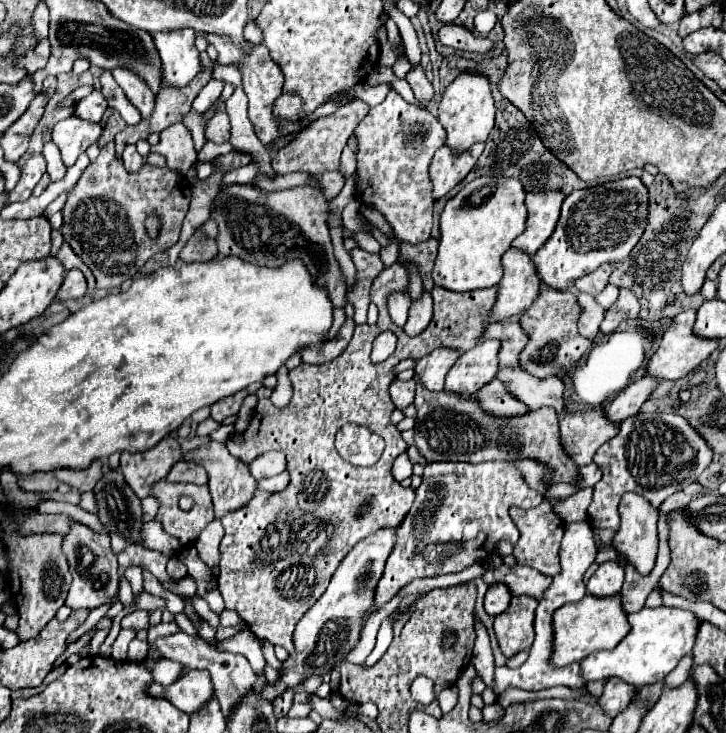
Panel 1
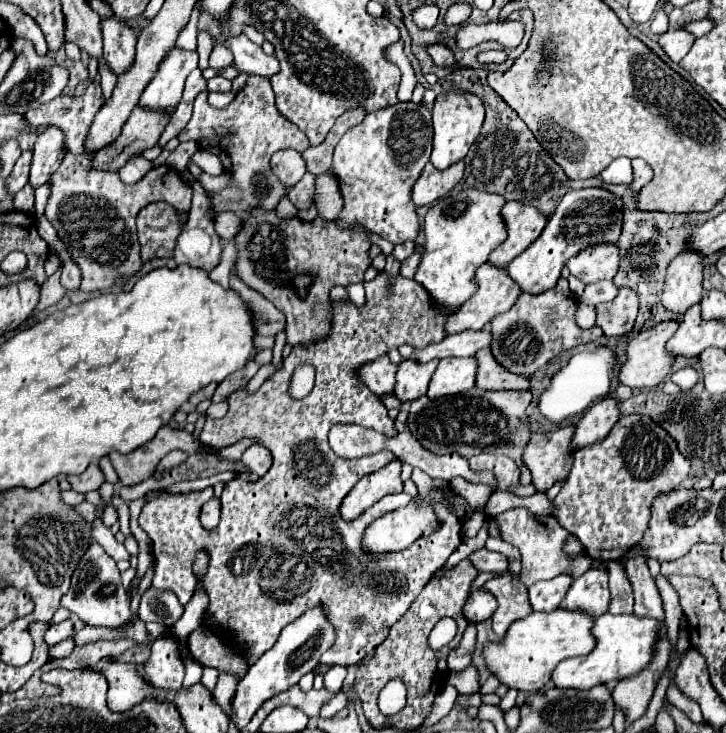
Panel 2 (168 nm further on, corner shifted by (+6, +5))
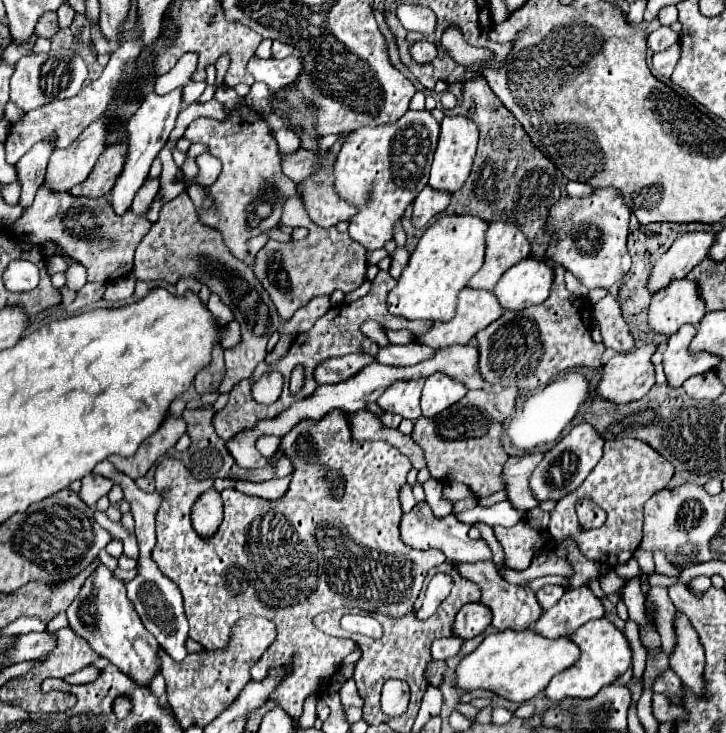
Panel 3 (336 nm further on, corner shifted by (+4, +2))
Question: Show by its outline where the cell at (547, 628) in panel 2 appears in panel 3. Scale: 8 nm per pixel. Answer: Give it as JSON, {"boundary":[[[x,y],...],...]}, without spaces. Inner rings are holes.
{"boundary":[[[506,629],[494,635],[488,635],[476,651],[466,655],[458,669],[456,669],[456,685],[470,691],[476,687],[496,691],[500,697],[510,699],[514,703],[524,703],[536,695],[540,695],[550,679],[560,673],[562,669],[574,665],[580,657],[578,645],[570,641],[568,635],[550,639],[534,629],[524,629],[524,631],[514,631]]]}

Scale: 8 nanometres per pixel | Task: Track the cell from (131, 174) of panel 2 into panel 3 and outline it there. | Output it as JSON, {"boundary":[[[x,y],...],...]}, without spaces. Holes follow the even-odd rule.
{"boundary":[[[146,177],[146,179],[144,179],[142,187],[138,189],[138,193],[136,193],[134,201],[132,201],[134,213],[142,215],[142,213],[148,209],[148,205],[150,205],[152,199],[154,199],[154,195],[158,193],[158,187],[160,187],[160,177]]]}

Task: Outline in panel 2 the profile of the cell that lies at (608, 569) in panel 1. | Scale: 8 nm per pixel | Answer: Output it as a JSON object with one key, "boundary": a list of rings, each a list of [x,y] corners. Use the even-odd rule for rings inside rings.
{"boundary":[[[590,568],[586,574],[576,578],[562,598],[562,610],[582,610],[592,618],[598,618],[608,612],[610,590],[608,590],[608,572],[604,568]]]}

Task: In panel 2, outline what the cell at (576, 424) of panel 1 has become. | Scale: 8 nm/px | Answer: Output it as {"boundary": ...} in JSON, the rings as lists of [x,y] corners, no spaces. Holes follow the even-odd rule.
{"boundary":[[[562,426],[548,434],[532,434],[522,460],[532,474],[532,484],[536,492],[550,490],[556,482],[568,478],[568,470],[572,468],[572,440],[574,426]]]}

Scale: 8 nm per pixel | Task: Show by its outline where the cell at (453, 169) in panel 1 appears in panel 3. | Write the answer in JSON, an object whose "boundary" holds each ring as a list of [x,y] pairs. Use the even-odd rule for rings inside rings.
{"boundary":[[[426,185],[420,193],[418,193],[418,197],[416,197],[416,201],[414,201],[414,213],[412,213],[412,223],[416,225],[416,227],[424,227],[434,215],[438,215],[438,213],[442,213],[446,207],[448,207],[448,203],[450,203],[450,193],[446,193],[446,191],[438,191],[438,189],[434,189],[434,187],[430,187],[430,185]]]}

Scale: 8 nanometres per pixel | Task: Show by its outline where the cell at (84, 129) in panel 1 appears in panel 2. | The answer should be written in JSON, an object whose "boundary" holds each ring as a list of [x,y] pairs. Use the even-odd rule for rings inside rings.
{"boundary":[[[50,126],[44,134],[36,138],[36,144],[32,148],[32,166],[30,166],[30,178],[28,184],[32,188],[42,186],[52,172],[58,170],[64,156],[64,134]]]}

